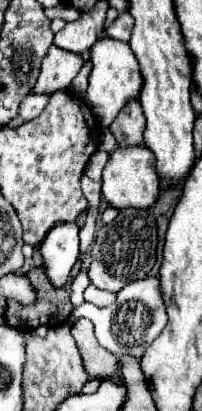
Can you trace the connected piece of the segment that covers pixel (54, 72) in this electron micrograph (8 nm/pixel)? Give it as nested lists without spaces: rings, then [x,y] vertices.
[[[51,45],[47,55],[43,57],[39,81],[35,83],[31,93],[67,89],[69,83],[73,81],[73,77],[83,67],[83,63],[85,61],[83,61],[83,57],[79,53],[69,53],[69,51],[63,51],[59,47]]]

